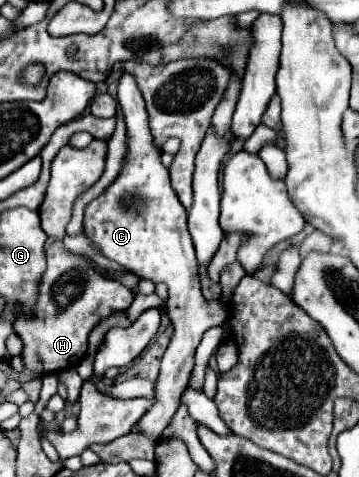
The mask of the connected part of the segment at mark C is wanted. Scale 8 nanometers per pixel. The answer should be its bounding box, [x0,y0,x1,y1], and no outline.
[83,74,227,440]

